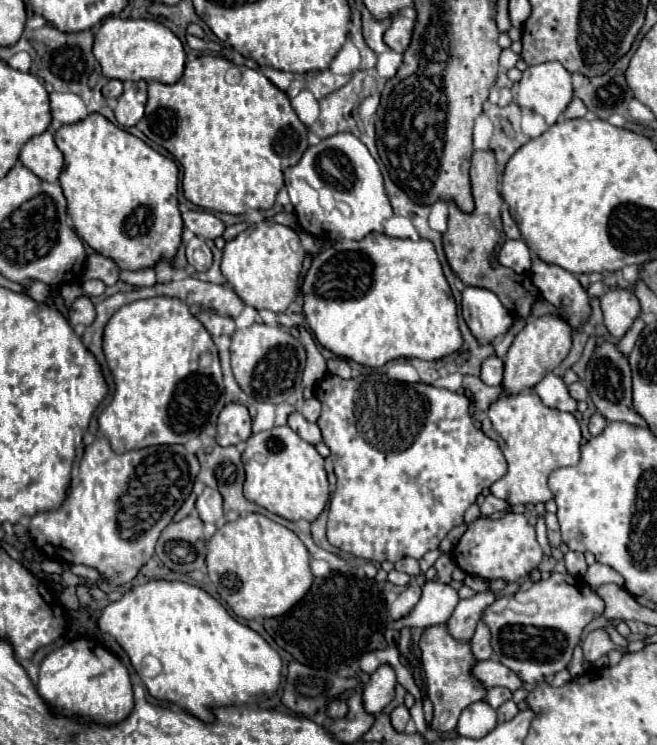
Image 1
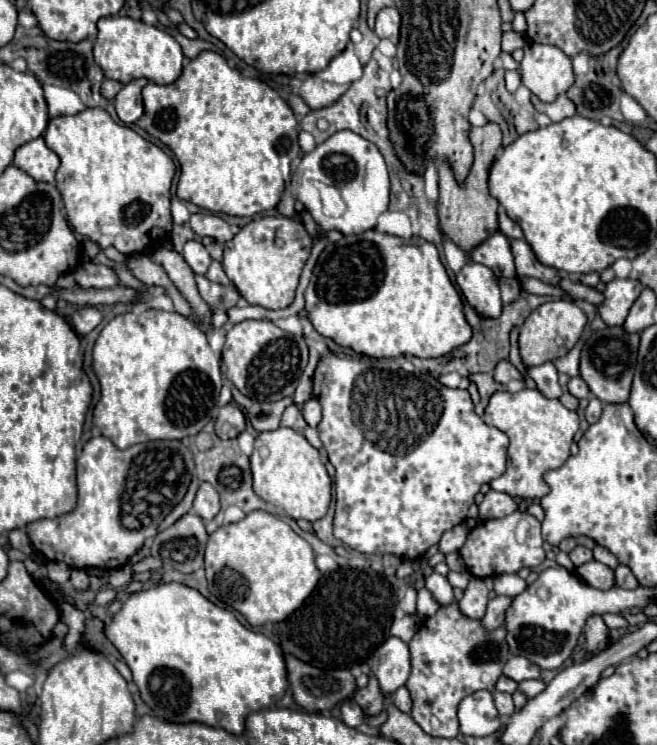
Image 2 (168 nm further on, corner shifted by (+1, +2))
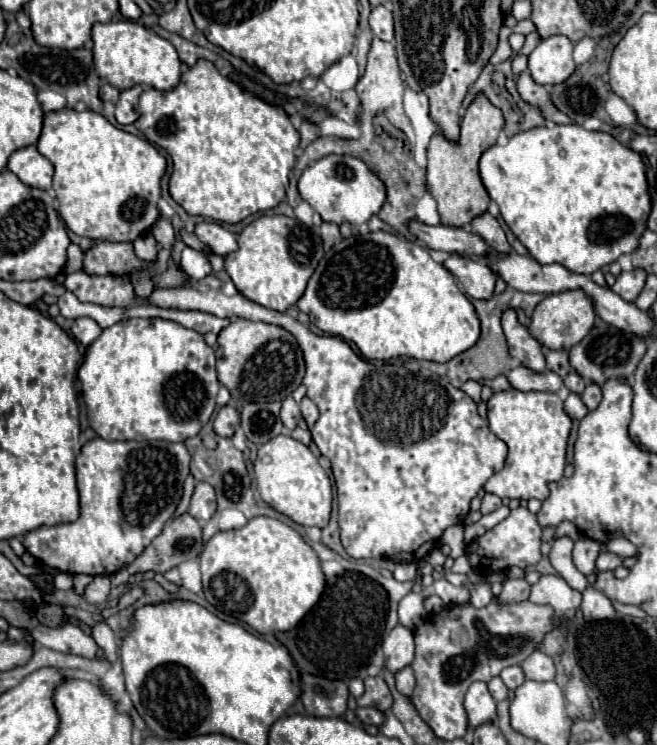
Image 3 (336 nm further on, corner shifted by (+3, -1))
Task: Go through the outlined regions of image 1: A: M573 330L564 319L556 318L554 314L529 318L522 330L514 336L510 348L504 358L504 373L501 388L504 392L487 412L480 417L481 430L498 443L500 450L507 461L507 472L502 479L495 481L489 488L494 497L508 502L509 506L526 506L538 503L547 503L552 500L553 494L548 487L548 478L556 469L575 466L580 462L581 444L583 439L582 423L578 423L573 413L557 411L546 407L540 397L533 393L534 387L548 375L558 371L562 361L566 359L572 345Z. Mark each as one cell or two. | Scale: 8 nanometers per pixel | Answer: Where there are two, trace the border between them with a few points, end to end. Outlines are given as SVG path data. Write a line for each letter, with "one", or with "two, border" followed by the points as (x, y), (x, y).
A: two, border (532, 391), (527, 390), (517, 394), (504, 395)

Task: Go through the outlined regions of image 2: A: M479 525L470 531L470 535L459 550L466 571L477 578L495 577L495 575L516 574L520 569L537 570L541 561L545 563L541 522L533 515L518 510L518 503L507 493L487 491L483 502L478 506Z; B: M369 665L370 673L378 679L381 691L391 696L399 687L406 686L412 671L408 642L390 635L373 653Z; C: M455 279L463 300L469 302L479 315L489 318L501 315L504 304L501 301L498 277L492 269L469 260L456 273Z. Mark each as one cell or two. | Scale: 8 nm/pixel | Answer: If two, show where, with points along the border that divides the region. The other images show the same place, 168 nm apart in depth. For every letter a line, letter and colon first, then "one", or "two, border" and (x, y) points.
A: two, border (517, 510), (515, 509), (501, 517), (488, 518), (480, 522)
B: one
C: one

